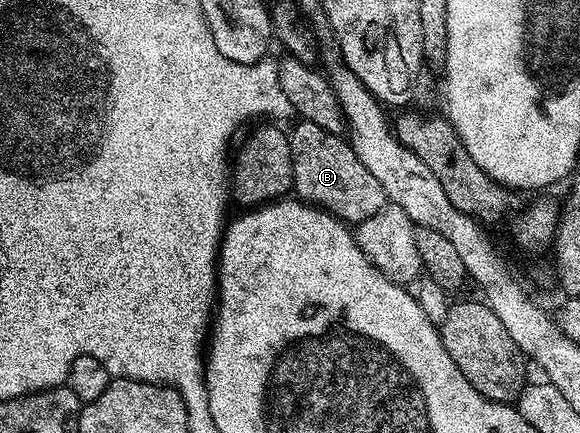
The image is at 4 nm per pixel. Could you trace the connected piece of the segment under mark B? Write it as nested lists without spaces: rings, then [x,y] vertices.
[[[297,122],[296,128],[291,128],[290,138],[292,140],[292,185],[295,198],[311,203],[314,207],[319,207],[321,211],[329,211],[336,219],[343,219],[349,225],[355,225],[366,221],[366,217],[374,217],[378,209],[382,209],[388,203],[386,193],[382,185],[358,161],[354,153],[351,142],[347,138],[330,133],[326,129],[321,129],[319,125],[313,123]]]

